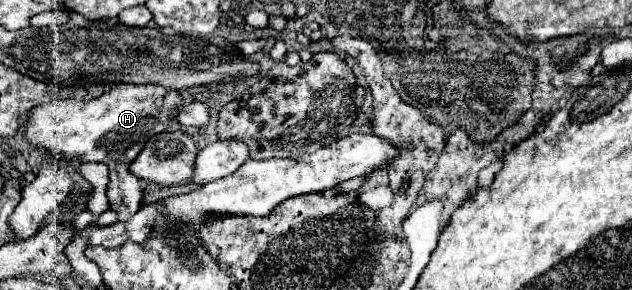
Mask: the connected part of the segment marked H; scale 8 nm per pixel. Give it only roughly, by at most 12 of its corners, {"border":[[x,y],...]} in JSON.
{"border":[[115,83],[33,109],[31,145],[105,163],[110,209],[139,211],[129,163],[169,127],[181,93]]}

